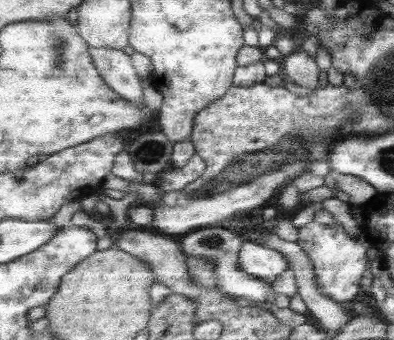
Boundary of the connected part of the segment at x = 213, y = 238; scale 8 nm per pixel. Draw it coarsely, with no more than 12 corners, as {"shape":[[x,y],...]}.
{"shape":[[223,226],[178,238],[187,258],[212,260],[215,288],[260,304],[270,283],[237,264],[244,243]]}

